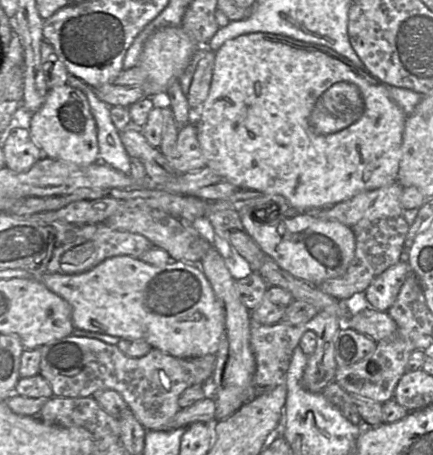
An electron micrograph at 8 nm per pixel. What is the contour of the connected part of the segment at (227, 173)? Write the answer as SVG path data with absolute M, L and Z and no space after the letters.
M256 32L227 40L215 51L213 75L208 96L196 114L197 140L206 160L206 167L224 177L238 189L255 190L283 196L300 212L331 207L356 195L383 188L397 181L402 141L407 116L390 98L386 85L355 66L349 59L334 50L289 37Z

